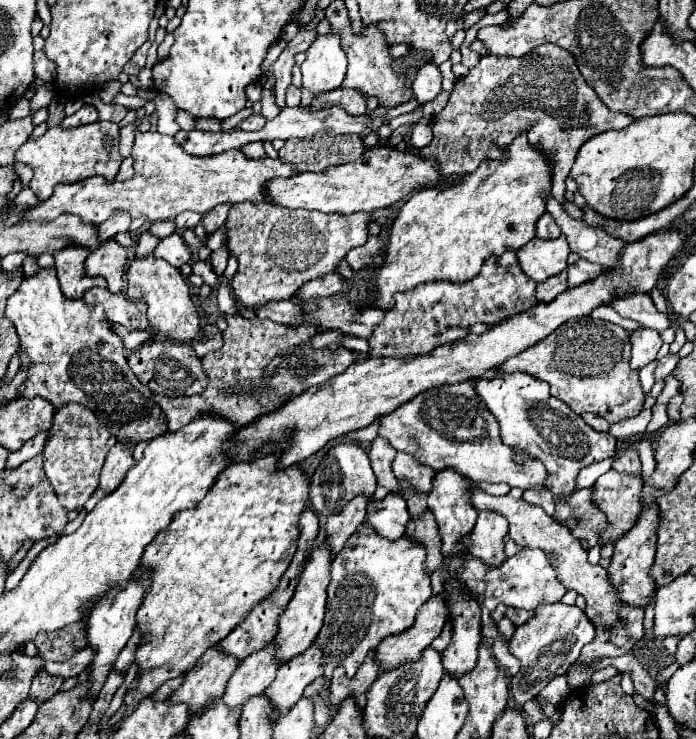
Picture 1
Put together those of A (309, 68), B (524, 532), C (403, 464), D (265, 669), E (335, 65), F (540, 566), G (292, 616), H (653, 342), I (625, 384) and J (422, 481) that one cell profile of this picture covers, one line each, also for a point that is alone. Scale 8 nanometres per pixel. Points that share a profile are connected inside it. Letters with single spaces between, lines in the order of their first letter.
A E
B
C J
D
F
G
H
I

